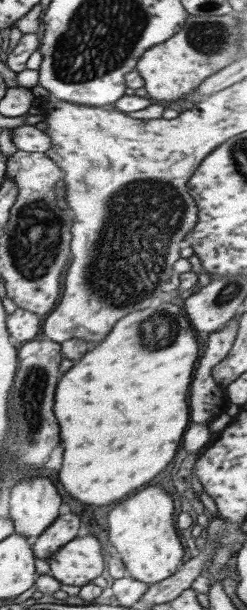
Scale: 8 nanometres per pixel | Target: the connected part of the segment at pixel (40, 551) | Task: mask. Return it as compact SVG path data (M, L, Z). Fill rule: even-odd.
M70 513L60 515L42 535L38 535L32 541L32 549L35 557L48 560L62 545L72 541L78 535L80 529L80 519L78 515Z

